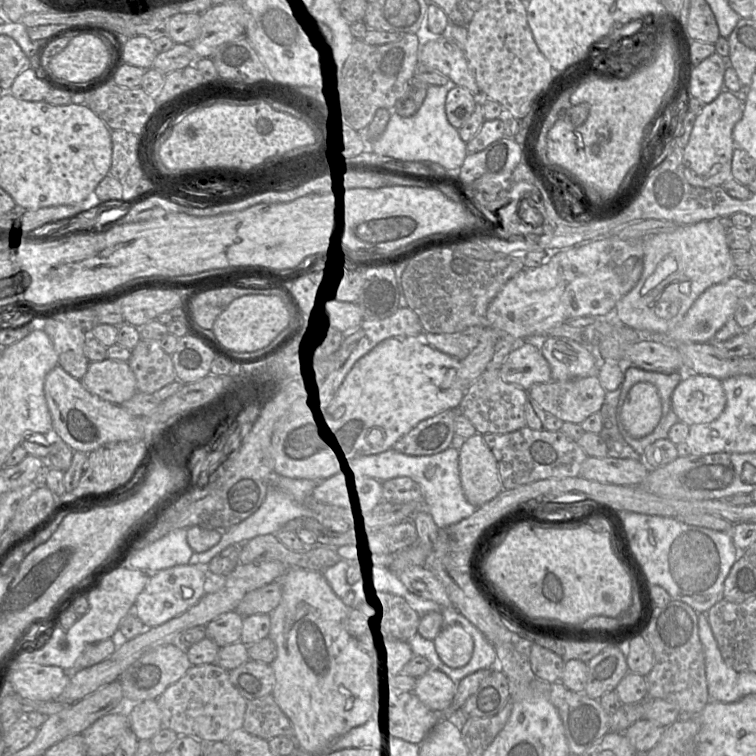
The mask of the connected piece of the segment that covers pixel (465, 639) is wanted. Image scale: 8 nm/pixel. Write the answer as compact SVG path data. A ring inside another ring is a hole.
M459 624L443 627L433 643L441 661L450 668L465 666L473 654L473 638Z

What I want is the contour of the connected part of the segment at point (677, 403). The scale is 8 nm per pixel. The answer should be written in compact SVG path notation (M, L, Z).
M686 373L672 393L671 404L679 421L689 426L709 423L726 405L722 381L712 376Z

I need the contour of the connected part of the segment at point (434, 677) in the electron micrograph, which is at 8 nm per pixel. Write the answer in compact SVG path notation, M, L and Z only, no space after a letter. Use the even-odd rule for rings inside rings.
M431 667L415 680L413 691L427 707L443 711L450 706L456 689L457 684L445 673Z

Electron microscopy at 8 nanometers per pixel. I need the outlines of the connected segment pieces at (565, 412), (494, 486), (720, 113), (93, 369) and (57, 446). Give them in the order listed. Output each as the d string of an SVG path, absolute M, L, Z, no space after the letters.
M597 375L536 383L527 391L542 409L564 422L576 424L599 412L606 395Z
M482 435L469 437L459 450L461 486L467 501L477 508L504 490L497 461Z
M723 90L713 102L704 106L695 120L688 144L683 151L684 176L689 184L710 188L721 186L732 178L731 164L735 149L732 131L742 118L743 111L744 102L727 90Z
M105 359L90 362L80 381L90 393L118 405L138 392L136 377L125 361Z
M54 432L31 433L20 443L28 455L41 458L44 466L65 472L71 465L74 450Z

